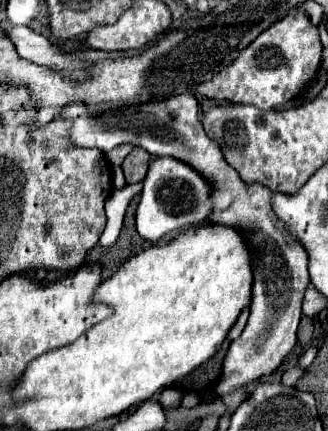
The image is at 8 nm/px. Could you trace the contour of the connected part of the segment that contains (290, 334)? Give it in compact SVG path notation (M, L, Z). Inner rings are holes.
M189 92L165 98L161 102L133 104L103 114L91 114L81 102L71 102L61 108L57 118L71 122L69 142L81 148L97 148L109 152L119 144L133 144L147 150L151 156L171 156L189 164L211 186L211 214L209 222L217 226L231 226L243 236L253 264L253 298L249 324L241 338L233 340L223 362L223 378L217 384L217 394L225 394L235 386L251 384L267 372L275 372L283 358L297 342L297 326L301 320L301 302L309 284L307 250L291 238L289 228L277 214L273 214L273 192L261 184L241 182L239 174L225 162L221 148L205 134L199 122L199 103ZM257 322L257 324L251 324ZM263 354L263 358L257 358ZM259 360L263 362L259 366Z

